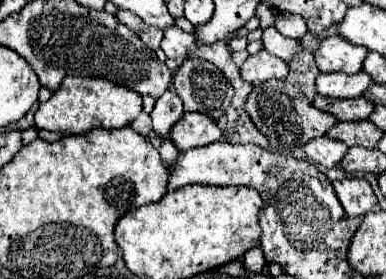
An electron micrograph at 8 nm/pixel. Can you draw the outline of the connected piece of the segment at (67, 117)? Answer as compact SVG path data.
M66 77L58 91L36 111L36 127L62 135L86 135L92 129L118 129L130 125L142 113L142 95L96 77Z

